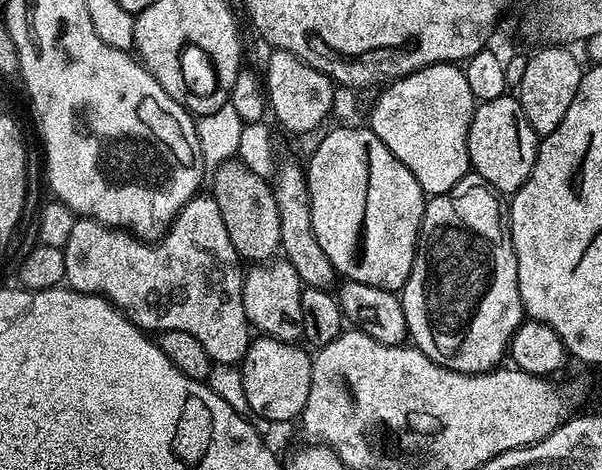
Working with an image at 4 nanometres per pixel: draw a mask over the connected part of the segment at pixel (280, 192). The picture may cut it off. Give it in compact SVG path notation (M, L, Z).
M281 162L274 172L274 190L278 201L278 221L282 229L280 251L283 258L298 273L304 287L331 288L338 276L334 265L330 265L330 257L318 245L318 237L314 237L314 221L310 221L310 197L308 196L308 176L305 168L296 163Z

